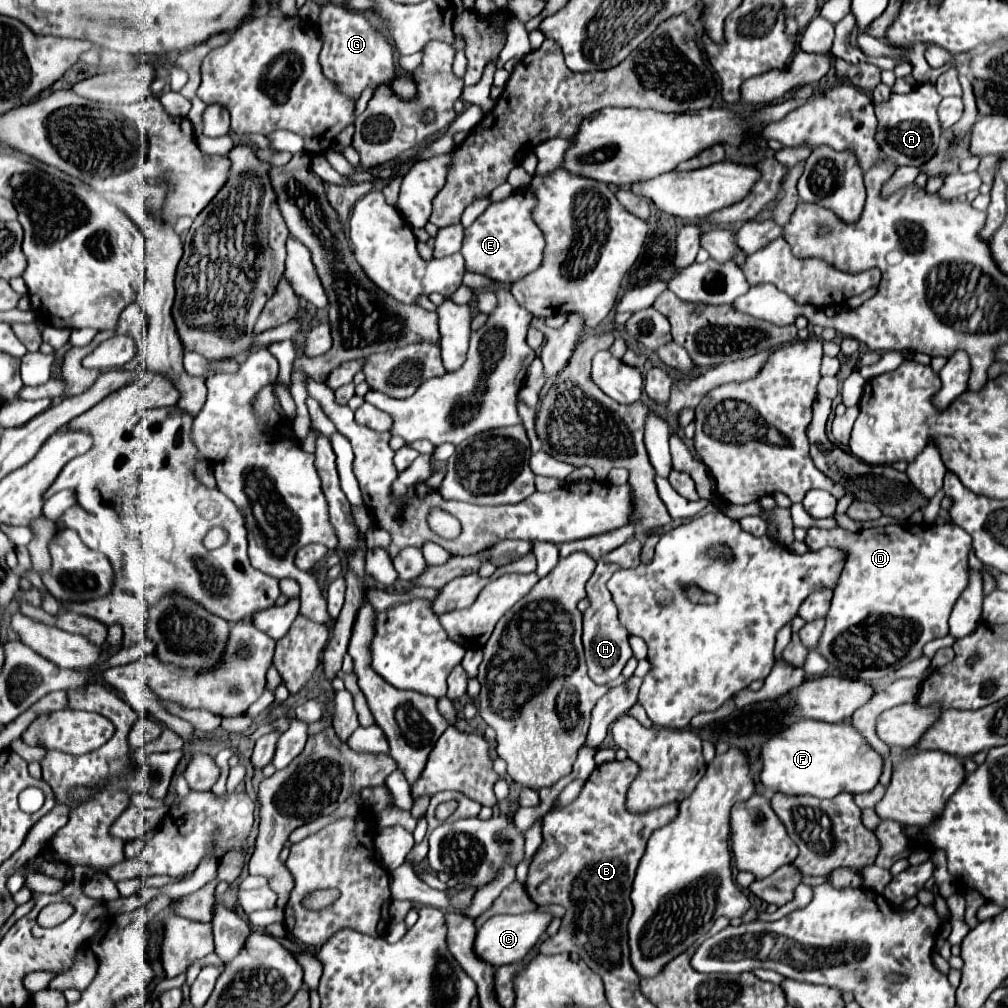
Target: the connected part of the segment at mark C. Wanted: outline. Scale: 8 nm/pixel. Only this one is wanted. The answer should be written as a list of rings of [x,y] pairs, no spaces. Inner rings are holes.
[[[537,911],[521,913],[521,915],[495,915],[495,917],[487,919],[477,929],[477,933],[475,933],[475,955],[493,967],[519,963],[519,961],[523,961],[525,953],[529,953],[529,949],[545,933],[549,921],[551,921],[551,915],[537,913]]]

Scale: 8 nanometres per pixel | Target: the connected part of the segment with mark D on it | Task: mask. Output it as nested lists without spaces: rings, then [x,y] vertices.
[[[887,525],[851,533],[841,527],[807,529],[805,543],[810,551],[830,546],[847,549],[845,569],[835,585],[827,625],[823,629],[817,651],[829,661],[833,671],[845,673],[847,679],[871,683],[887,675],[889,669],[899,669],[917,657],[925,643],[945,637],[949,633],[949,615],[969,583],[967,553],[971,549],[971,535],[961,527],[947,525]]]

